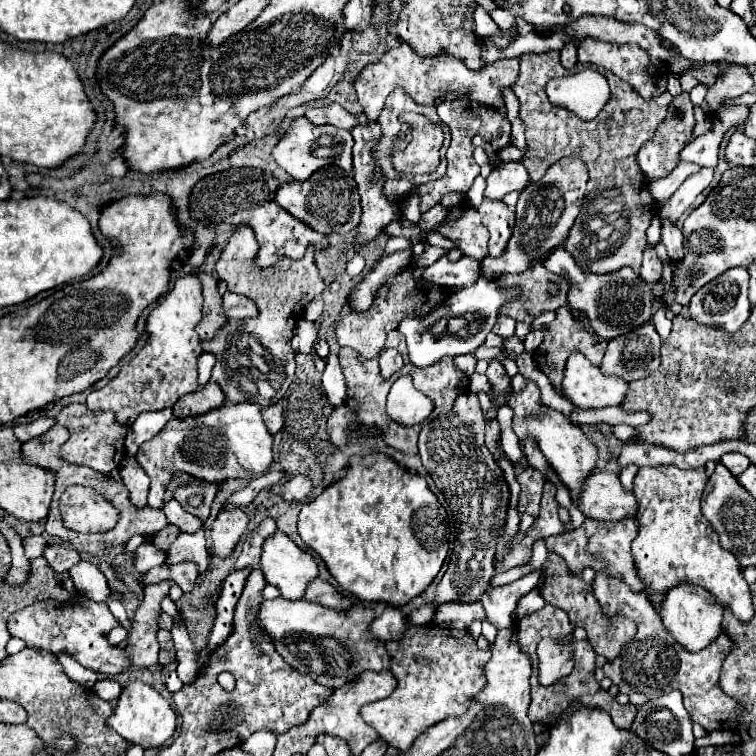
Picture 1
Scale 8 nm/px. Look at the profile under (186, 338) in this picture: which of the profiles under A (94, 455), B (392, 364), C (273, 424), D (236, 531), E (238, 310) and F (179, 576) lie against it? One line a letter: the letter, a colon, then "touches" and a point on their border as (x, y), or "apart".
A: touches (105, 410)
B: apart
C: apart
D: apart
E: apart
F: apart

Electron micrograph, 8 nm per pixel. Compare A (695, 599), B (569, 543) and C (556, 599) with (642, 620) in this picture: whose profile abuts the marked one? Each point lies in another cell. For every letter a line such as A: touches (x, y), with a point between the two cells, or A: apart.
A: touches (675, 640)
B: touches (621, 581)
C: touches (612, 618)

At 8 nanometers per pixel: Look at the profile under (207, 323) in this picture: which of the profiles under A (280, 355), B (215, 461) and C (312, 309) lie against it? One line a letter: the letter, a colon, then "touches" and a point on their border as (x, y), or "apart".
A: touches (215, 332)
B: apart
C: apart

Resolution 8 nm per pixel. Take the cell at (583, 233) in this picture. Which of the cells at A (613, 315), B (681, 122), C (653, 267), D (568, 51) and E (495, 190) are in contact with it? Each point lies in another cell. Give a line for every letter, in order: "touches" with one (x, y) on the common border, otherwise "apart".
A: touches (593, 272)
B: touches (653, 135)
C: touches (642, 258)
D: touches (560, 61)
E: touches (526, 170)

